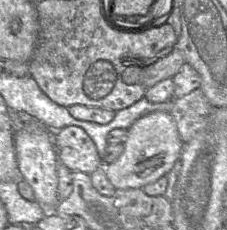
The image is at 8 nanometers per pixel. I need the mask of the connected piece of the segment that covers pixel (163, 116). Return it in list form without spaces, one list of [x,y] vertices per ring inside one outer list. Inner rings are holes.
[[[154,111],[144,115],[127,132],[121,156],[115,162],[103,165],[108,180],[116,190],[142,189],[167,175],[176,161],[180,160],[183,142],[170,113]]]

